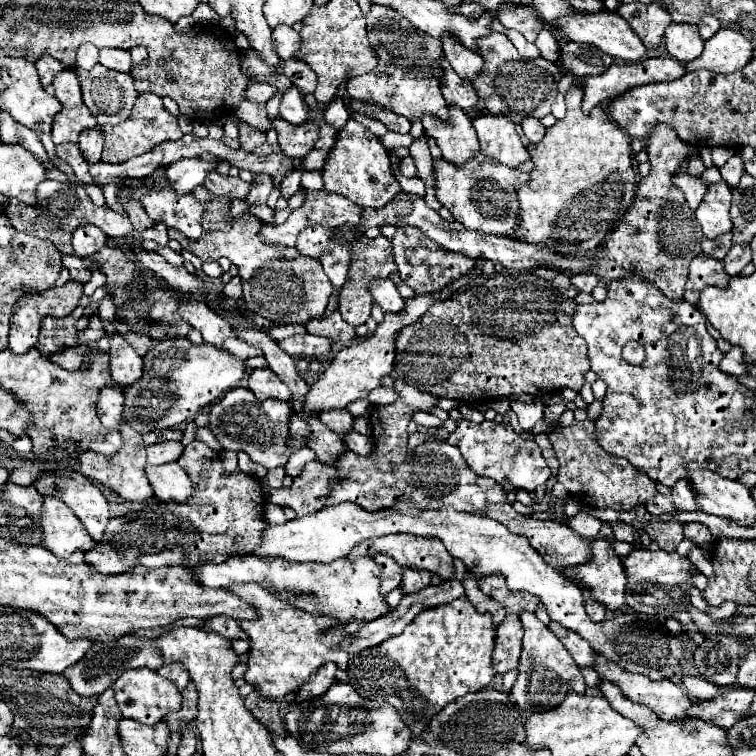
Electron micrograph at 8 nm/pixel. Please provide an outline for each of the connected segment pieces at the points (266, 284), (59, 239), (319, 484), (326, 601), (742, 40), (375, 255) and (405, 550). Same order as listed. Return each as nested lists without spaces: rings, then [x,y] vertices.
[[[197,186],[191,192],[199,202],[205,206],[205,218],[203,218],[203,234],[197,240],[191,240],[183,236],[179,230],[169,228],[169,238],[177,240],[185,250],[193,252],[197,258],[205,260],[217,260],[217,258],[229,258],[237,268],[243,282],[243,298],[245,306],[263,318],[269,318],[273,322],[285,322],[285,324],[303,324],[315,316],[321,316],[325,312],[327,300],[333,292],[333,286],[323,272],[323,266],[319,260],[299,254],[295,248],[281,246],[281,244],[265,244],[259,238],[259,230],[263,222],[251,214],[243,214],[239,218],[231,216],[231,200],[223,196],[211,194],[205,186]]]
[[[43,180],[41,186],[37,186],[37,202],[33,206],[27,206],[27,204],[11,198],[9,206],[5,206],[3,212],[7,214],[9,222],[17,230],[51,240],[63,254],[73,254],[71,234],[73,234],[73,230],[77,230],[79,226],[85,226],[85,224],[99,226],[109,238],[127,238],[129,234],[133,234],[133,224],[129,222],[129,218],[121,216],[119,212],[115,212],[111,208],[95,206],[91,202],[91,198],[87,196],[85,188],[81,184],[71,184],[71,182]]]
[[[309,462],[293,480],[291,488],[273,490],[263,486],[263,490],[269,502],[289,506],[297,516],[307,516],[325,508],[325,500],[335,482],[339,482],[337,470],[331,470],[331,466],[323,466],[321,462]]]
[[[233,556],[223,564],[201,562],[189,568],[195,574],[195,582],[205,588],[225,588],[229,584],[247,584],[257,582],[263,588],[267,586],[271,594],[277,594],[281,600],[297,606],[299,610],[337,618],[341,622],[353,620],[375,620],[389,612],[387,600],[379,594],[381,574],[373,558],[361,558],[359,562],[347,562],[347,558],[333,560],[329,564],[319,562],[287,562],[283,558],[259,558],[259,556]]]
[[[721,28],[715,36],[711,36],[705,42],[703,54],[699,58],[695,58],[695,60],[685,64],[685,70],[693,72],[693,70],[705,68],[705,70],[715,72],[715,74],[731,74],[735,70],[741,70],[751,58],[753,58],[753,44],[751,44],[751,40],[743,32],[737,32],[737,30],[731,30],[731,28]]]
[[[377,236],[377,238],[359,238],[359,242],[353,244],[353,260],[349,266],[349,274],[347,274],[347,282],[341,288],[341,296],[339,296],[339,312],[343,316],[345,322],[349,322],[351,326],[359,326],[365,324],[365,320],[369,318],[371,312],[371,294],[367,294],[367,282],[371,282],[371,278],[389,278],[389,274],[395,272],[395,262],[393,262],[393,254],[391,254],[391,240]]]
[[[391,534],[387,538],[373,538],[371,542],[361,542],[347,554],[349,560],[357,560],[361,556],[391,556],[401,568],[413,570],[429,570],[439,574],[443,580],[453,576],[453,558],[447,554],[445,546],[437,540],[419,538],[415,534]]]

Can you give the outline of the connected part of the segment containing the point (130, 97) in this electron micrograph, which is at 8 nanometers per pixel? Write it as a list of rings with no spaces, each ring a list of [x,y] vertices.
[[[95,64],[89,72],[75,68],[75,74],[79,76],[83,102],[97,118],[99,126],[127,120],[137,98],[133,78],[129,74],[109,70],[101,64]]]

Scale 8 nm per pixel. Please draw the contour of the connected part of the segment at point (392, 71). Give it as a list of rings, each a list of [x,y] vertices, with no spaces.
[[[371,4],[371,10],[365,14],[367,18],[367,34],[369,42],[373,44],[379,64],[373,72],[351,78],[347,82],[347,92],[351,98],[357,100],[369,100],[373,104],[381,104],[383,108],[401,114],[409,120],[421,118],[423,112],[429,112],[437,118],[447,120],[447,104],[439,90],[439,74],[441,74],[441,42],[437,38],[431,38],[429,34],[423,34],[421,30],[415,30],[407,18],[391,10],[383,4]]]

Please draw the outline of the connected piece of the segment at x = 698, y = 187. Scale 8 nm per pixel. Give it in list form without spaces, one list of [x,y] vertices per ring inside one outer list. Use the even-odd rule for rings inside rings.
[[[677,172],[673,178],[675,186],[679,186],[687,198],[687,204],[691,210],[697,210],[701,198],[705,196],[705,182],[699,176],[691,176],[689,172]]]

